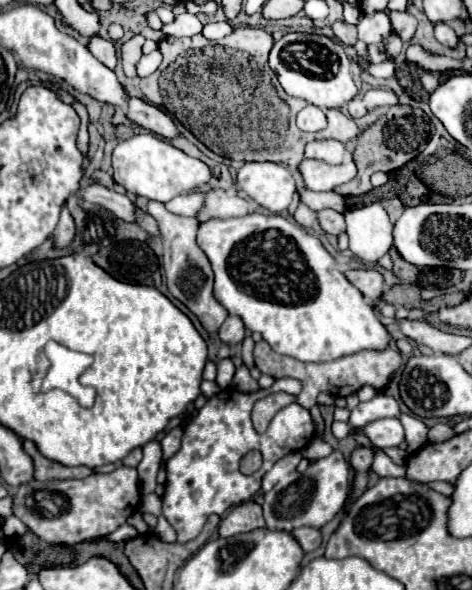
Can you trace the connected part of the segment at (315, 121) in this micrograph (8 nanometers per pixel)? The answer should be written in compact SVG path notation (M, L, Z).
M307 104L297 114L297 126L303 132L319 132L319 130L323 130L327 126L327 120L325 120L325 114L323 114L321 108L317 108L313 104Z

